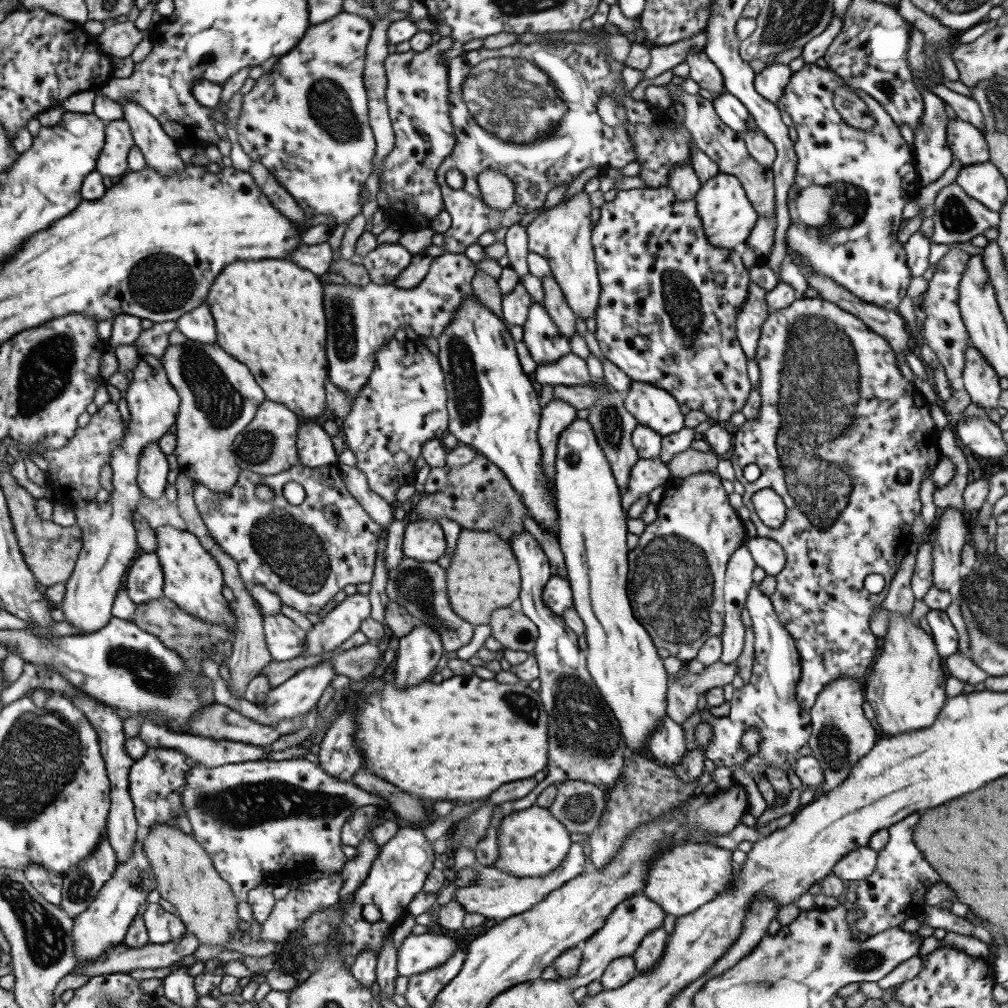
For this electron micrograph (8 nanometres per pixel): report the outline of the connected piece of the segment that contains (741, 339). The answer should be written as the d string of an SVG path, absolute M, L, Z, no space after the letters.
M756 283L749 284L747 297L737 314L736 339L748 359L756 356L758 342L761 339L762 326L770 313L766 302L765 289Z

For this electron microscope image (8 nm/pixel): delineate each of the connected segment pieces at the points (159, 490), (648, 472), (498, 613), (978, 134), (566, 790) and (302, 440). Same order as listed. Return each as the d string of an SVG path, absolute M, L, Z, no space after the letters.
M157 442L146 444L139 456L137 485L146 498L160 498L167 485L169 465Z
M660 457L651 459L638 459L632 467L628 488L622 494L622 506L626 516L628 509L642 494L649 495L654 488L664 486L672 479L671 473L666 463Z
M518 607L498 608L492 613L489 625L492 636L504 649L532 654L539 629Z
M958 117L948 121L947 143L954 159L960 160L962 166L990 160L990 151L983 132Z
M581 780L557 784L554 803L548 808L569 833L591 833L606 808L604 788Z
M308 423L298 429L297 453L299 463L307 468L338 464L332 437L318 423Z

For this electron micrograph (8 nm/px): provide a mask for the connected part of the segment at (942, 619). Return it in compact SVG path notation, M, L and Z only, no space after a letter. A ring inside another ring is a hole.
M932 610L926 614L926 622L932 630L932 637L939 655L946 660L947 656L954 654L958 650L958 632L952 625L946 611Z

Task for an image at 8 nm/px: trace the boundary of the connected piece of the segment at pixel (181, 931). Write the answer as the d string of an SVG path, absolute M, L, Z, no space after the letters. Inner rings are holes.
M146 902L146 906L142 918L150 943L166 944L187 933L184 922L177 914L167 912L159 903Z

